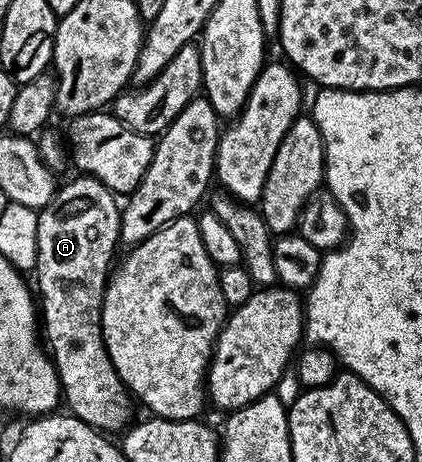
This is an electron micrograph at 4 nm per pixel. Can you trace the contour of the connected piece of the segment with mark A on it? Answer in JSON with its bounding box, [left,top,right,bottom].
[35,176,133,426]

